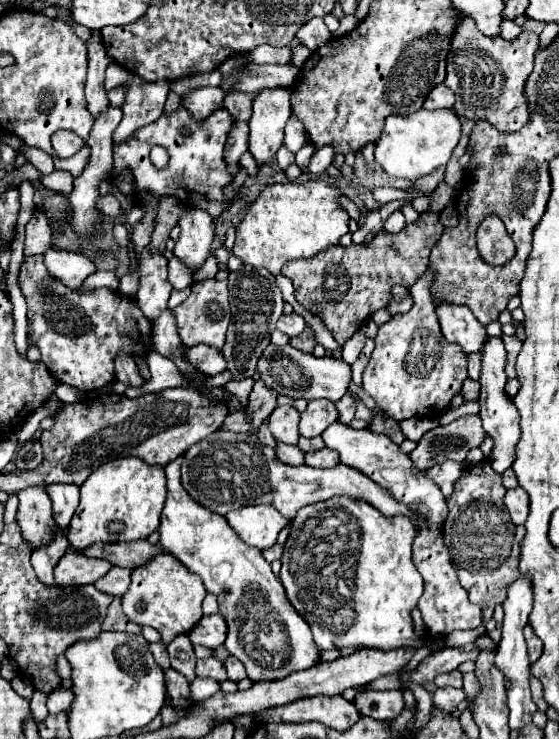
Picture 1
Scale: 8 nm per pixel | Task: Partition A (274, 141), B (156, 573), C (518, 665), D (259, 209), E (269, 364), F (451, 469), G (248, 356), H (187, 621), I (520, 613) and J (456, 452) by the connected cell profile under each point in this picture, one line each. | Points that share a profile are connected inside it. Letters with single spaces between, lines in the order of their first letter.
A
B H
C I
D
E
F
G
J

